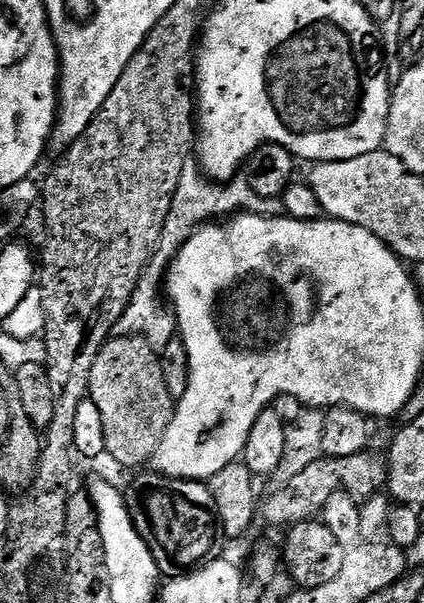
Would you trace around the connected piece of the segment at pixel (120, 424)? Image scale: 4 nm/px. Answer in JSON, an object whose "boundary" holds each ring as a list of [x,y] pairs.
{"boundary":[[[110,337],[99,351],[95,367],[91,367],[88,400],[93,401],[95,407],[99,407],[99,415],[103,415],[103,439],[108,460],[113,460],[117,465],[126,465],[129,469],[134,468],[133,470],[148,466],[153,460],[153,450],[159,447],[163,435],[167,435],[167,427],[175,408],[175,398],[171,391],[167,391],[167,379],[163,379],[158,350],[141,337]]]}

